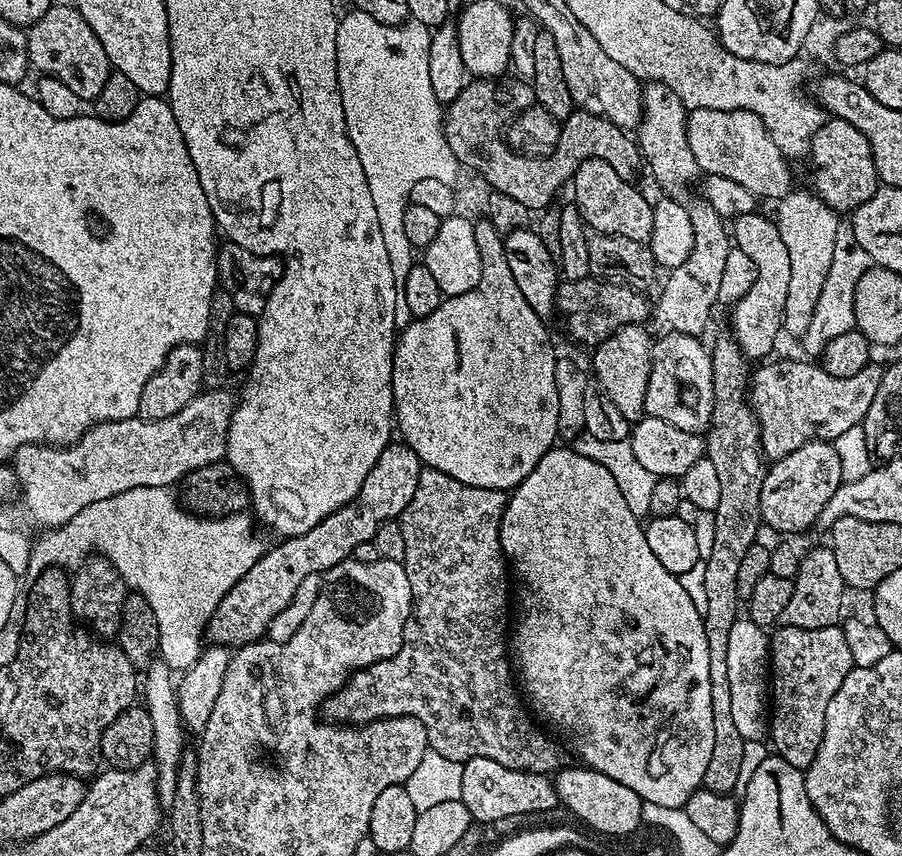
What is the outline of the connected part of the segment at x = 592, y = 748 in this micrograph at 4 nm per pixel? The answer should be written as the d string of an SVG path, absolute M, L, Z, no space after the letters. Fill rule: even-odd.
M571 446L560 447L552 447L526 479L511 489L500 523L500 545L515 583L516 580L520 583L520 589L514 592L514 612L520 617L517 620L515 617L516 633L510 636L519 687L537 717L545 716L558 731L580 744L580 756L584 759L581 761L587 767L614 778L614 782L622 782L622 786L630 786L644 804L671 802L682 806L690 795L688 784L699 785L704 779L706 722L710 721L710 654L706 651L703 615L691 602L690 594L683 590L680 577L666 570L650 550L645 525L641 517L626 506L626 498L622 498L622 490L618 490L614 474L610 474L606 466L578 454Z

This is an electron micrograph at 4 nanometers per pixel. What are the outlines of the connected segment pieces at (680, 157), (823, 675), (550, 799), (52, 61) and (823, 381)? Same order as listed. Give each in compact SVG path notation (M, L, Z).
M648 82L644 89L644 117L640 120L638 143L640 154L645 165L652 167L652 176L665 188L665 193L673 197L683 197L684 180L692 180L701 175L698 162L690 150L690 138L686 138L689 109L664 84Z
M777 627L770 636L770 741L775 755L806 770L822 746L826 706L854 667L843 627L822 630Z
M481 756L463 761L463 766L460 800L466 810L470 810L473 821L525 816L528 812L545 812L557 807L556 785L547 775L514 770L510 766L502 766L502 762L494 762L494 758Z
M53 3L52 7L42 14L27 29L28 63L40 74L51 74L61 80L82 102L94 102L102 86L106 86L106 78L113 72L110 58L107 57L98 35L90 28L86 18L71 3Z
M774 359L761 363L761 368L757 372L755 369L750 376L750 403L760 423L760 446L765 457L772 462L786 458L786 454L798 450L798 446L807 440L835 442L850 427L863 425L866 410L870 410L870 402L874 402L874 394L878 394L878 382L884 373L881 365L869 362L850 378L834 378L819 363Z

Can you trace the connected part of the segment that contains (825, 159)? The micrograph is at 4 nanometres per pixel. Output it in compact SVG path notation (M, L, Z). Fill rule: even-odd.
M835 118L825 119L824 125L812 139L812 184L811 191L821 196L837 214L851 214L862 202L875 194L878 181L876 167L870 150L870 142L850 122Z

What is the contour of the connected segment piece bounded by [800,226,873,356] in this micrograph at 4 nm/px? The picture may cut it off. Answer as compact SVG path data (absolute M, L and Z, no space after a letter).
M842 226L835 238L834 259L831 262L826 282L823 283L822 293L814 308L814 314L811 315L810 326L807 327L800 340L808 353L821 355L824 348L834 338L855 327L854 292L857 290L857 284L861 280L862 274L868 272L872 265L872 259L866 250L857 243L852 230Z

